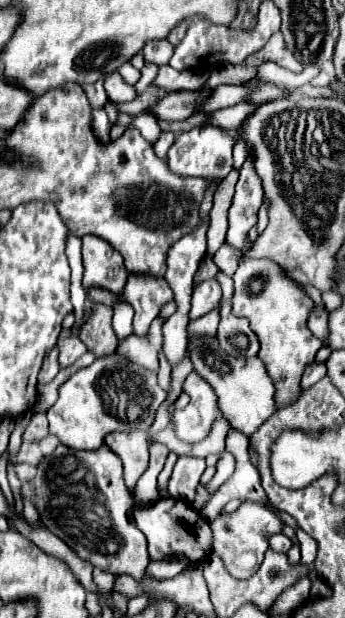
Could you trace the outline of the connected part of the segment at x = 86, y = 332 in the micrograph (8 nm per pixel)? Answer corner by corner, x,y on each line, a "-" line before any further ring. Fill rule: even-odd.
95,304
91,318
81,328
79,338
95,354
95,358
109,356
119,346
119,340
111,328
111,316
113,316
113,310
109,306

